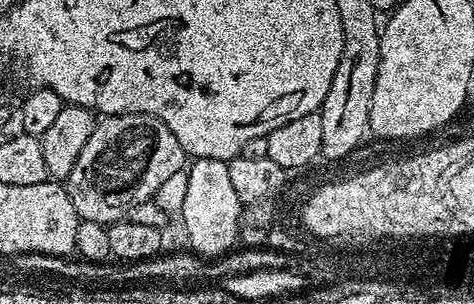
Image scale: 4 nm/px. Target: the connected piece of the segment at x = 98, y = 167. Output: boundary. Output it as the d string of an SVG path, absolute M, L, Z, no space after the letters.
M115 113L95 124L76 167L65 182L66 191L76 207L79 218L108 226L125 221L136 203L153 199L164 179L176 175L187 164L186 153L176 143L176 135L152 115Z

